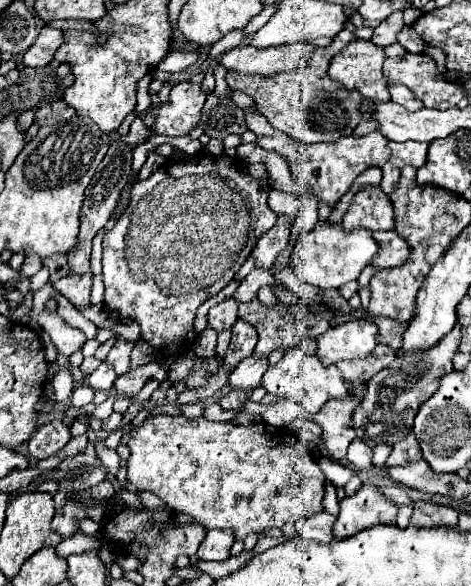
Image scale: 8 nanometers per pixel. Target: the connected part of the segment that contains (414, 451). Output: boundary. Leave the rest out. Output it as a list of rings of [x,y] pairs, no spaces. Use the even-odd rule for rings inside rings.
[[[414,432],[408,434],[408,438],[400,440],[398,444],[394,444],[394,450],[390,454],[390,458],[386,460],[388,466],[398,466],[398,464],[406,464],[406,462],[414,462],[414,460],[420,460],[422,454],[420,454],[420,444],[414,436]]]

